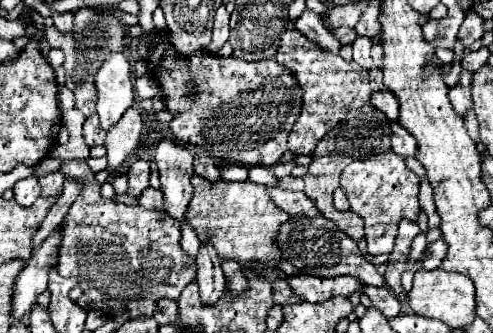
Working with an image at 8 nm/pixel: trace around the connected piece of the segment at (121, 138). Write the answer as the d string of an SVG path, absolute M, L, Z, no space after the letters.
M130 107L124 117L106 135L108 169L118 169L126 157L136 149L144 129L144 113L138 107Z

